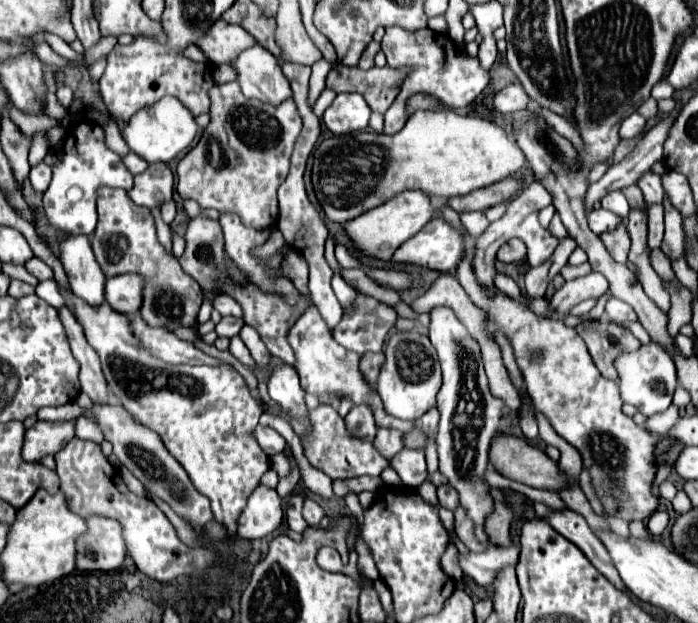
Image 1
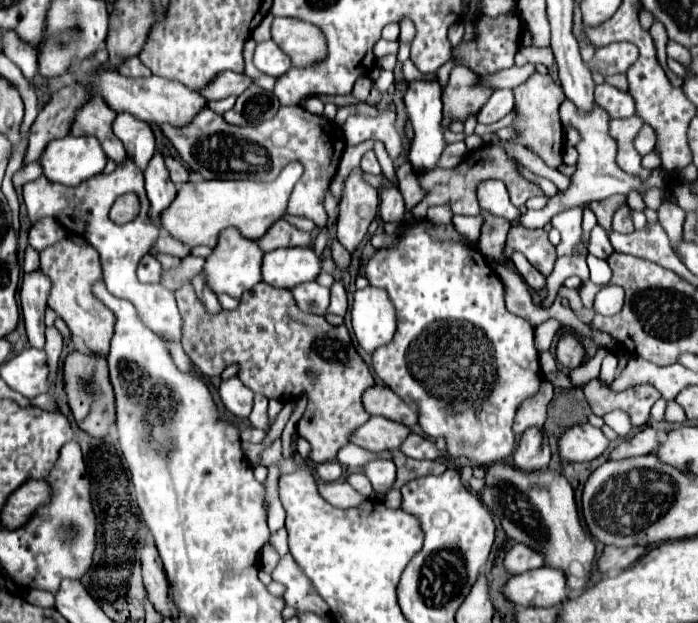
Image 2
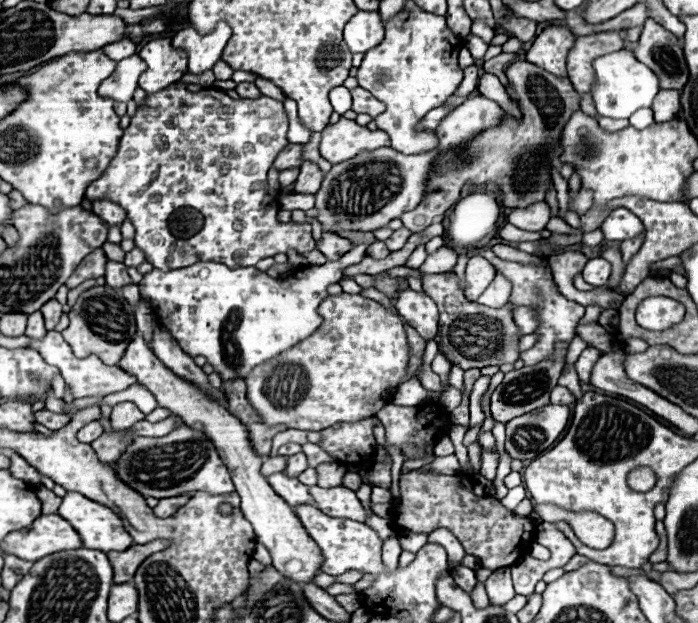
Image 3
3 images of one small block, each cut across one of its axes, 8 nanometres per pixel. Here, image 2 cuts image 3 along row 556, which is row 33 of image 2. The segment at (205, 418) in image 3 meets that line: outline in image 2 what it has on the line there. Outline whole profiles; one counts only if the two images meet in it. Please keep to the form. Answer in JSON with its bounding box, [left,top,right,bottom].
[272,18,326,68]

